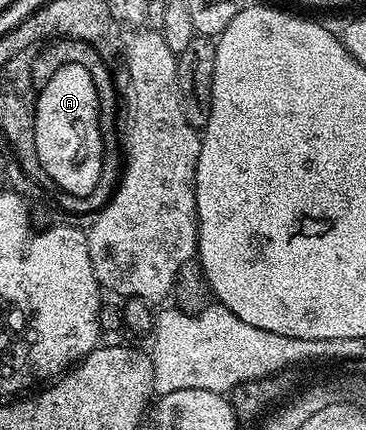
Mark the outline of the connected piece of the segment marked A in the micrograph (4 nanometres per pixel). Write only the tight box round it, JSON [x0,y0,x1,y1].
[33,61,102,195]

